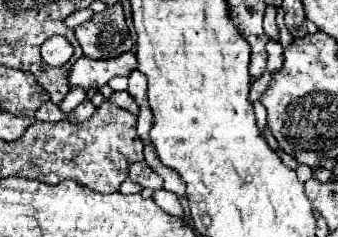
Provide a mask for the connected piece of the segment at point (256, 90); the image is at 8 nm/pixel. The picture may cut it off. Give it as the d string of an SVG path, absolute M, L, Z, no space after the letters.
M266 71L266 73L262 73L262 77L260 77L258 81L254 81L254 83L250 85L250 101L252 101L252 103L256 103L256 101L262 97L262 93L266 91L270 79L272 79L272 73Z

